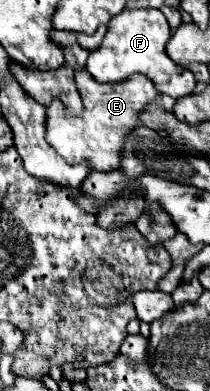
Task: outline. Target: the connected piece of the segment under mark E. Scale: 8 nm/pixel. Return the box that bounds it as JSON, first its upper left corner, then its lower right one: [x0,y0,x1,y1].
[46,70,160,172]

